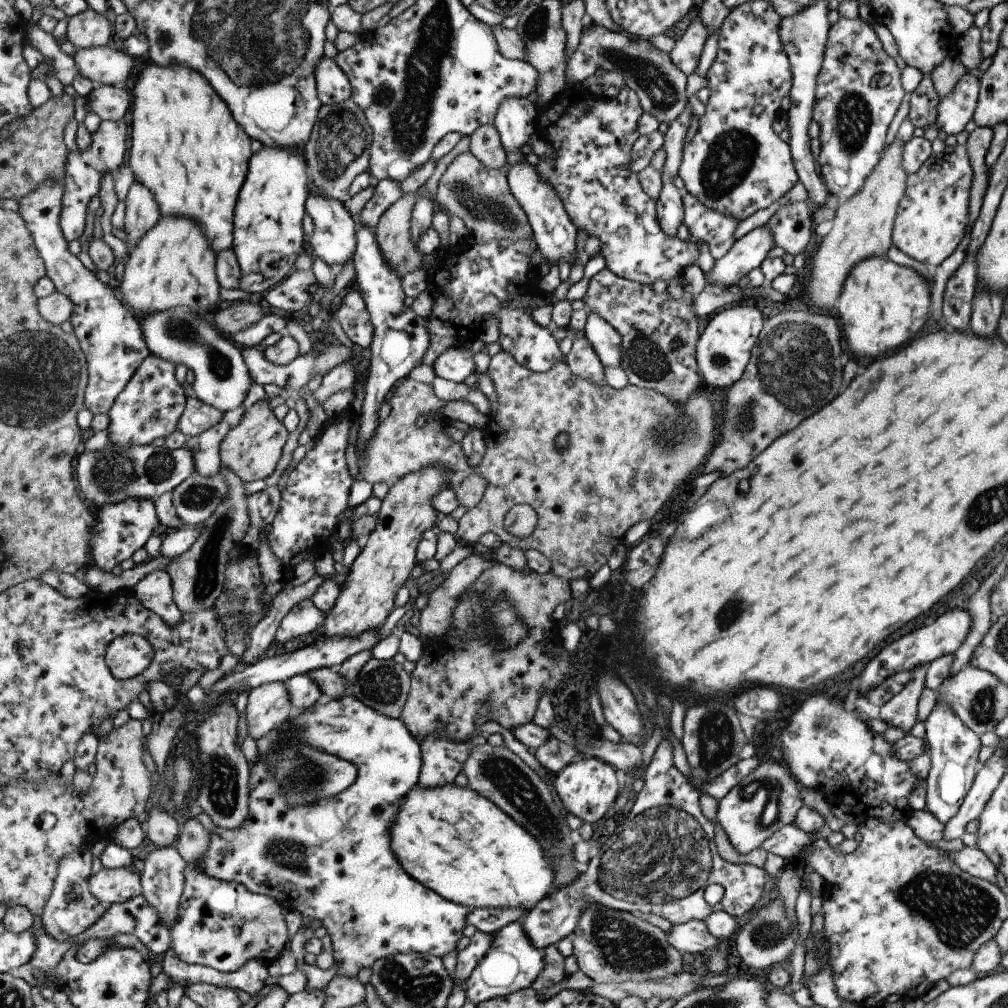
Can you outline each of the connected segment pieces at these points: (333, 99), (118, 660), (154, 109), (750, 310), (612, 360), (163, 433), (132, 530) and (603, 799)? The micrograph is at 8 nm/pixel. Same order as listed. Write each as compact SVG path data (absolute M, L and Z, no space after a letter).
M324 58L316 74L319 99L323 105L343 104L345 100L352 99L350 78L343 72L335 58Z
M143 636L116 639L107 648L106 664L119 680L140 677L156 664L155 650Z
M148 64L133 89L134 104L129 121L132 131L129 165L136 181L155 194L162 216L175 214L177 218L195 218L205 226L211 246L219 252L234 249L235 222L233 210L239 201L239 192L250 173L251 137L235 121L230 106L212 88L205 76L187 68L165 68Z
M745 301L741 305L731 306L730 309L725 308L709 319L695 346L695 361L703 378L702 387L707 390L728 389L741 378L751 357L751 348L758 340L763 321L763 316L756 306Z
M587 311L587 314L584 335L593 344L602 364L605 367L620 367L621 360L623 360L621 334L597 312Z
M151 354L141 364L139 371L108 413L110 425L107 430L111 436L110 442L145 446L161 443L164 438L178 430L177 426L185 412L188 398L185 396L183 386L177 380L176 369L177 364L173 364L171 360L163 360L155 354Z
M127 498L121 504L105 504L97 508L99 522L93 528L91 536L91 553L95 564L105 570L107 574L119 566L121 561L131 559L131 556L147 544L147 540L153 536L153 532L161 526L157 508L151 500L135 500Z
M582 756L555 776L553 789L558 801L567 812L580 818L583 823L594 825L603 819L607 810L615 804L622 788L623 778L619 771L606 761L598 757Z

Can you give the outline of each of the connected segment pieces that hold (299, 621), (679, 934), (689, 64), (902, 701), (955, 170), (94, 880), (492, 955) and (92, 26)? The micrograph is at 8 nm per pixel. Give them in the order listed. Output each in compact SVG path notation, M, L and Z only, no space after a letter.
M312 598L301 600L288 616L285 616L283 623L277 630L276 642L284 643L291 638L307 636L313 632L320 631L327 620L328 614L321 612L312 602Z
M691 920L689 923L671 925L671 930L666 933L671 945L683 955L685 953L702 953L705 950L720 948L725 944L713 938L707 931L704 922Z
M698 16L687 26L681 38L674 42L668 53L671 63L686 76L697 68L698 59L706 42L707 30Z
M919 665L913 668L910 672L914 678L909 680L888 702L880 706L879 720L887 728L900 728L906 735L916 723L917 702L921 690L924 689L925 667Z
M964 145L931 154L915 173L906 175L905 192L899 200L891 230L891 245L930 270L957 248L967 230L971 166Z
M103 868L89 878L91 894L110 906L143 895L142 874L133 868Z
M521 920L511 922L505 928L491 934L491 948L482 963L475 968L471 978L467 980L467 999L476 1006L488 1003L493 999L505 998L525 989L529 989L536 980L547 970L547 956L544 949L538 948L527 933L526 926Z
M89 8L68 20L67 39L77 49L108 46L113 38L113 20Z

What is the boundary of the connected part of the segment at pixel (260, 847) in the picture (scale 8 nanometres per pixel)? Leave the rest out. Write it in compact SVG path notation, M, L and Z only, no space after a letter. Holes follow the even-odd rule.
M348 693L341 699L332 699L327 704L317 704L309 710L305 710L303 714L292 715L291 718L283 725L279 725L269 735L263 736L261 740L256 742L258 746L258 760L257 762L249 762L251 766L251 782L249 788L251 788L251 798L249 800L249 818L245 820L245 824L241 828L235 830L227 830L221 828L221 826L215 826L210 832L211 834L211 848L209 852L205 854L205 862L203 862L202 870L209 874L209 876L217 878L218 880L236 882L236 884L243 884L245 888L249 888L254 894L261 894L271 896L276 902L283 906L290 906L291 908L297 908L302 916L307 915L311 919L321 920L322 925L327 930L327 934L333 940L333 955L337 960L337 966L339 966L338 974L341 976L357 976L363 968L372 968L373 964L377 960L383 959L385 956L391 956L391 954L398 953L419 953L423 955L431 955L442 958L445 954L456 951L457 942L463 937L463 930L467 924L467 916L473 912L473 908L456 904L455 902L447 900L443 896L440 896L437 892L430 890L426 885L418 882L405 868L403 864L399 862L398 853L394 850L393 845L393 824L397 824L399 820L399 808L403 806L403 798L409 795L410 792L417 788L420 784L420 774L423 766L422 756L422 744L418 741L418 738L410 732L410 729L401 722L401 720L386 717L377 710L370 708L363 704L359 698ZM289 734L293 738L299 736L299 740L311 744L313 748L321 748L325 752L334 753L336 756L341 756L347 761L358 767L359 778L351 788L347 788L347 791L343 792L339 796L333 796L330 799L319 800L317 804L311 804L311 806L289 806L287 798L283 796L283 788L279 788L279 780L271 774L271 764L267 762L267 756L271 755L271 750L275 750L275 744L284 744L289 740Z

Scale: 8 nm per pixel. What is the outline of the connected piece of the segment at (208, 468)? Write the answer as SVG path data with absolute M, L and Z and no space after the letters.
M244 406L228 411L223 420L213 428L205 430L203 434L187 438L185 448L193 450L196 472L202 476L217 476L222 471L221 444L229 432L243 420Z

